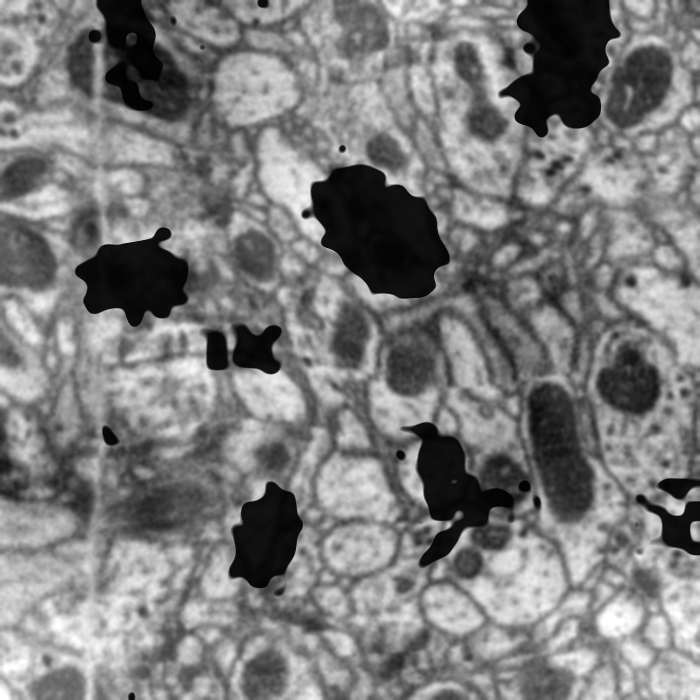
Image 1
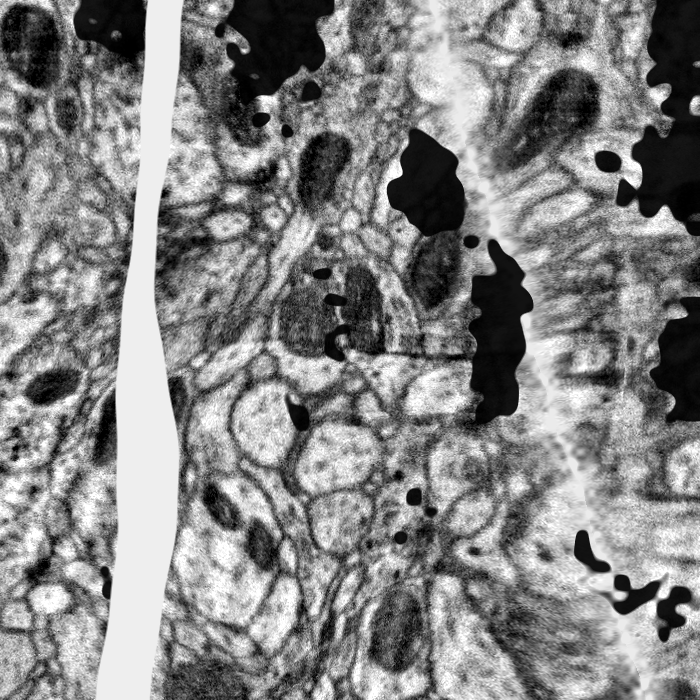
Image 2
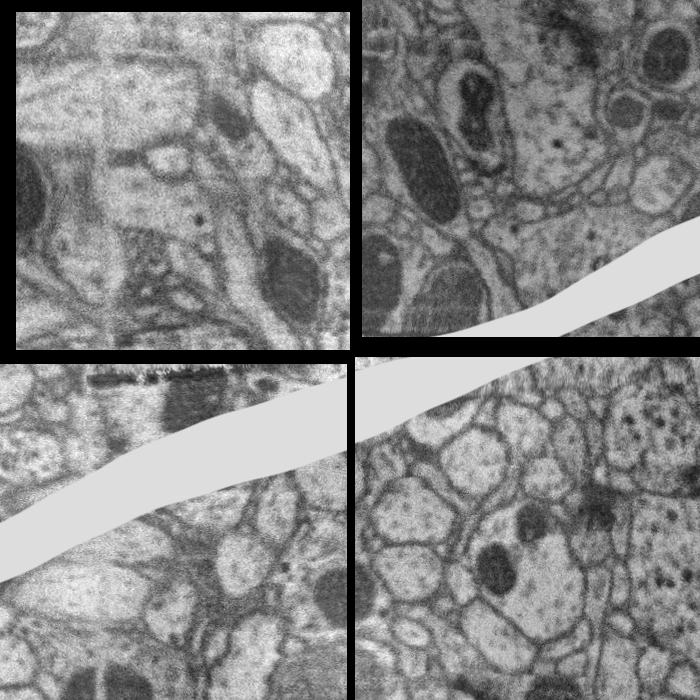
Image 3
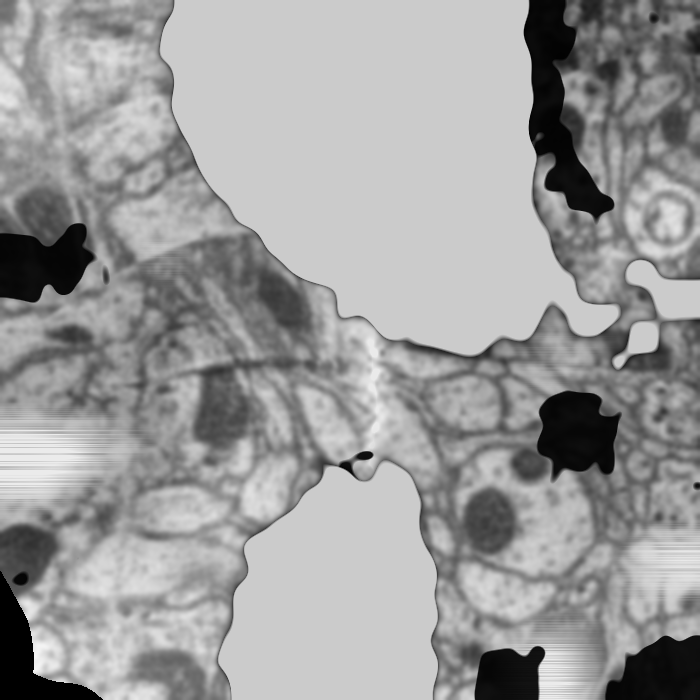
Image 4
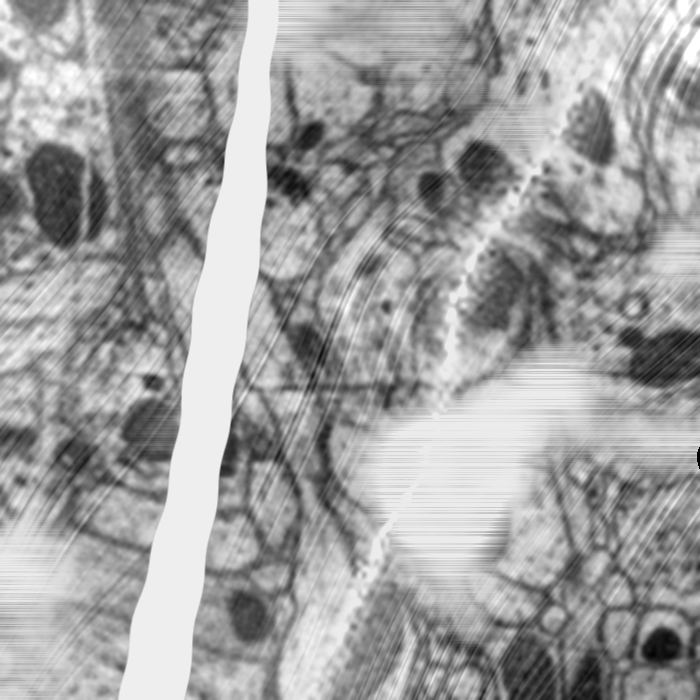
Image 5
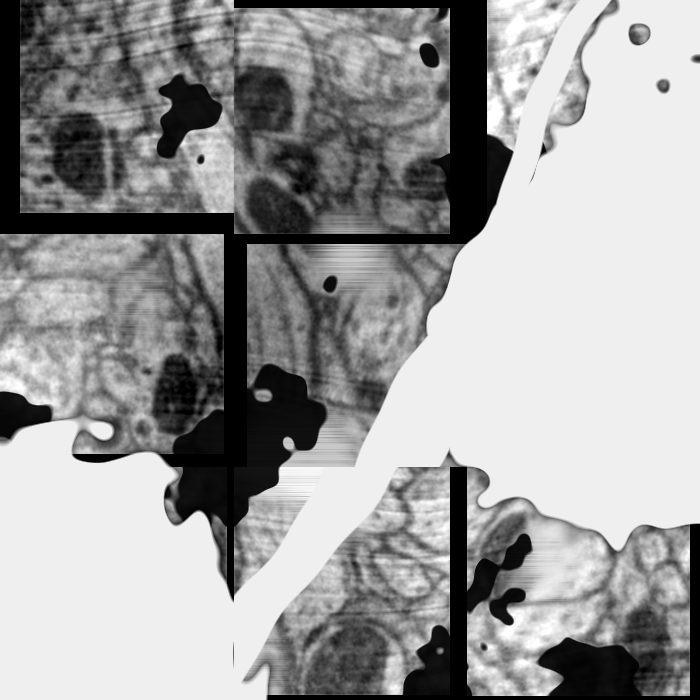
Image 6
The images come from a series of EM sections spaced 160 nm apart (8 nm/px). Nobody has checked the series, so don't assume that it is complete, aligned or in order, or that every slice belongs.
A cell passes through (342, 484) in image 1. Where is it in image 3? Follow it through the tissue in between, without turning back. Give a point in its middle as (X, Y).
(412, 514)

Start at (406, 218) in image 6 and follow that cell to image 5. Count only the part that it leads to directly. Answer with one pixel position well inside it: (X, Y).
(670, 349)

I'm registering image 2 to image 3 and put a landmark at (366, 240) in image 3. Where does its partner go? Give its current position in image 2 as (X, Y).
(367, 258)

